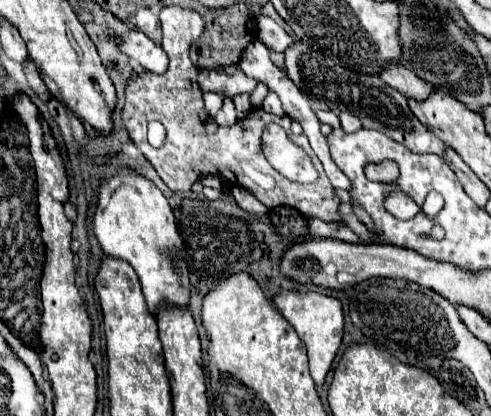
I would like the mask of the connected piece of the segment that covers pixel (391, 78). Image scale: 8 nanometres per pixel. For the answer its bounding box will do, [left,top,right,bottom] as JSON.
[379,61,435,99]

